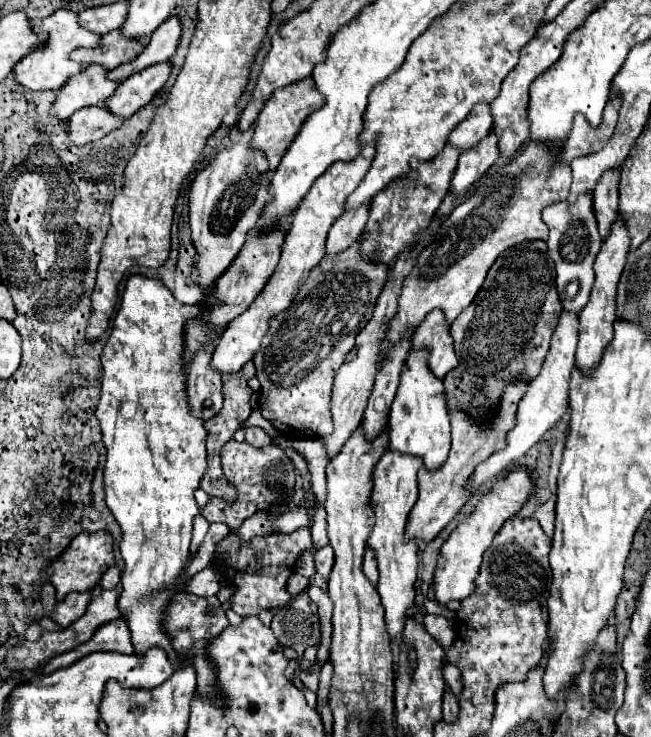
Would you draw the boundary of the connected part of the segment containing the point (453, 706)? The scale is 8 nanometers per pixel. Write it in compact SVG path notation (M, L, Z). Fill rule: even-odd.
M445 693L443 695L443 721L455 721L459 713L459 703L457 697L453 693Z

